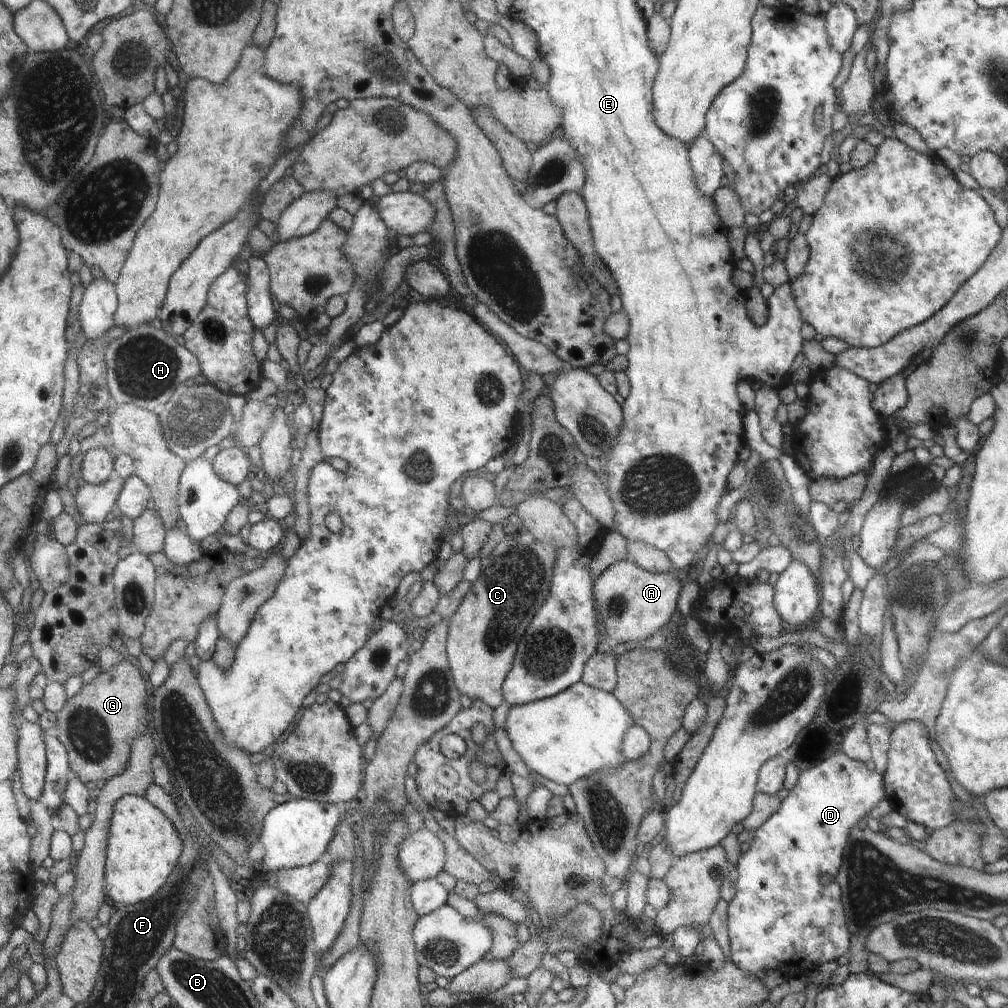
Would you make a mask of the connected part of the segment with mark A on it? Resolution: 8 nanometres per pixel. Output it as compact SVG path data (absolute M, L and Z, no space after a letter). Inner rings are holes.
M620 560L608 566L596 578L596 606L599 607L600 624L604 626L607 639L612 636L618 643L646 640L652 632L660 630L676 610L678 592L682 586L677 573L676 568L666 572L648 572L632 560Z

